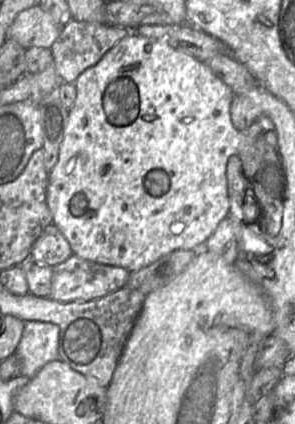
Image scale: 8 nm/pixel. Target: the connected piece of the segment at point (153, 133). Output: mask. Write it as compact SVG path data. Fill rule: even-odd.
M132 32L107 51L99 62L84 70L74 84L76 98L69 110L57 163L49 173L46 199L53 218L52 224L57 226L67 239L73 254L88 261L117 266L133 272L175 250L201 249L229 213L226 168L230 156L238 154L244 147L249 147L262 138L271 143L276 150L275 128L268 116L260 116L247 129L236 129L230 114L234 97L231 88L217 77L205 62L176 50L165 40L148 38Z

